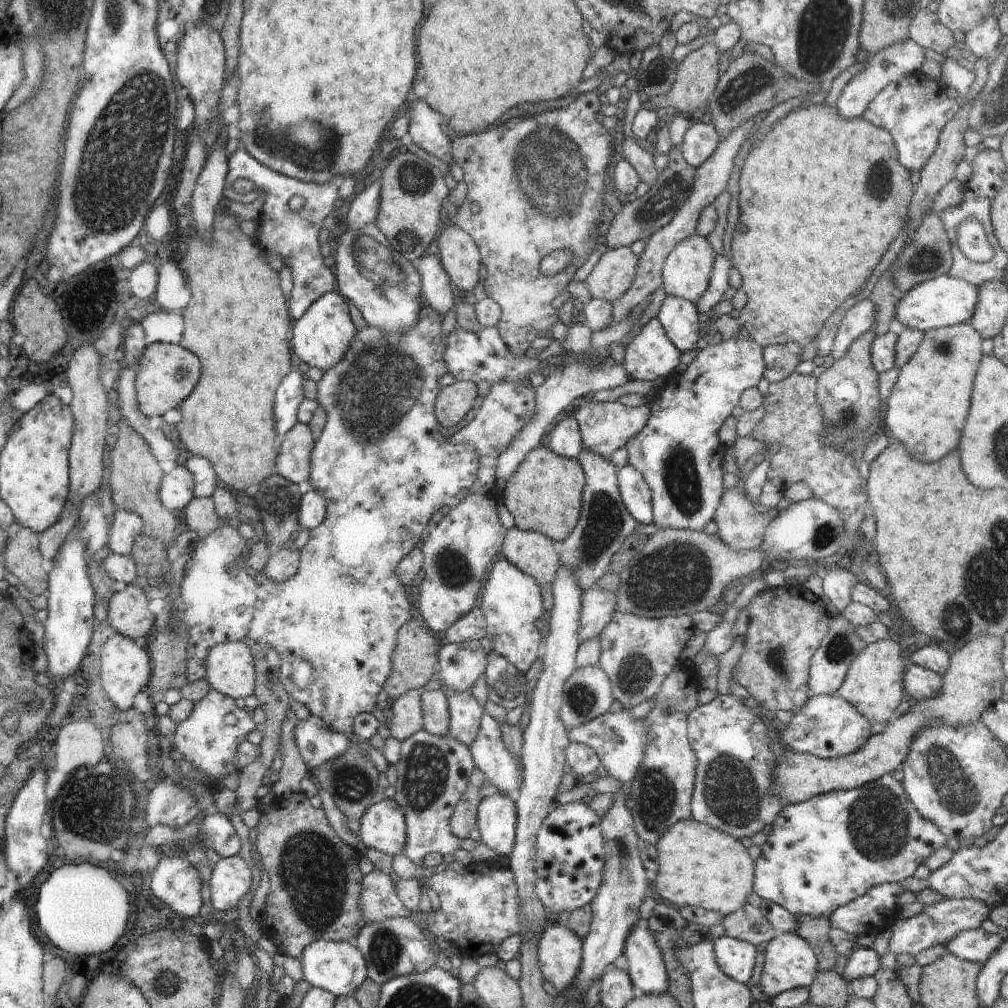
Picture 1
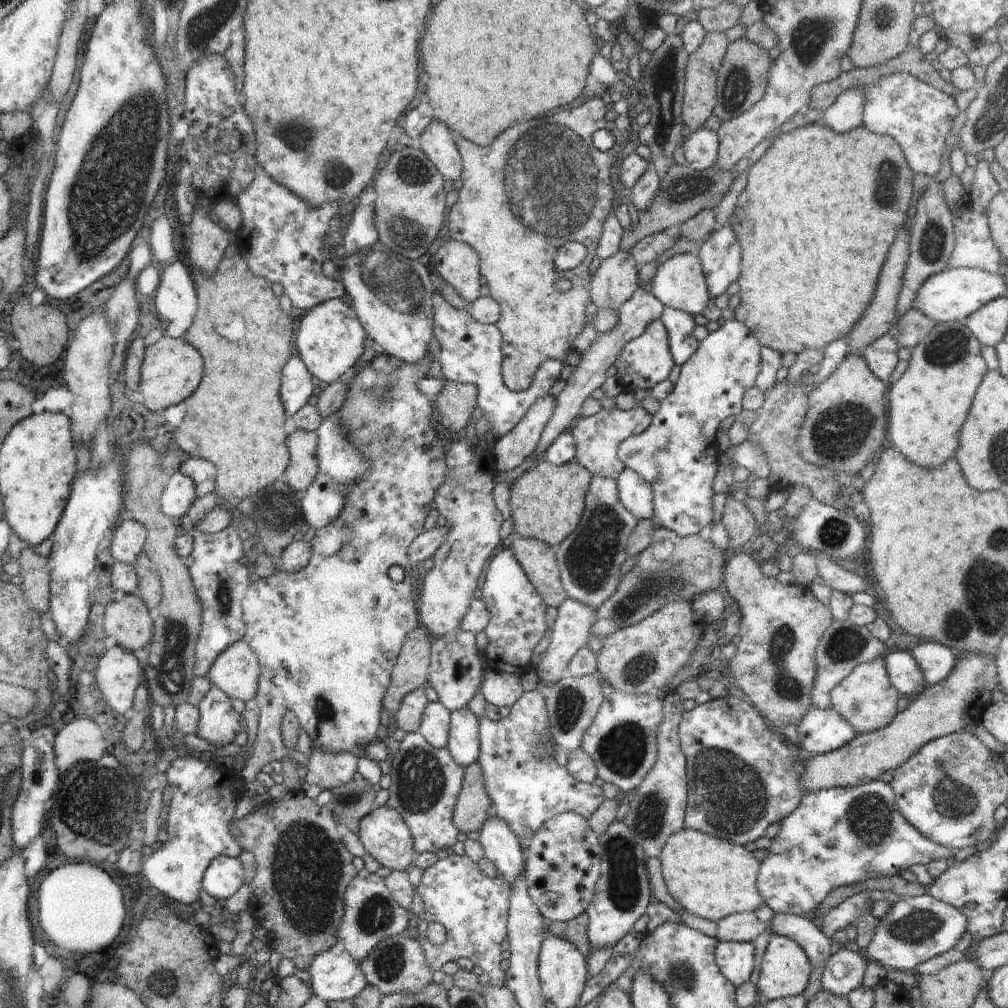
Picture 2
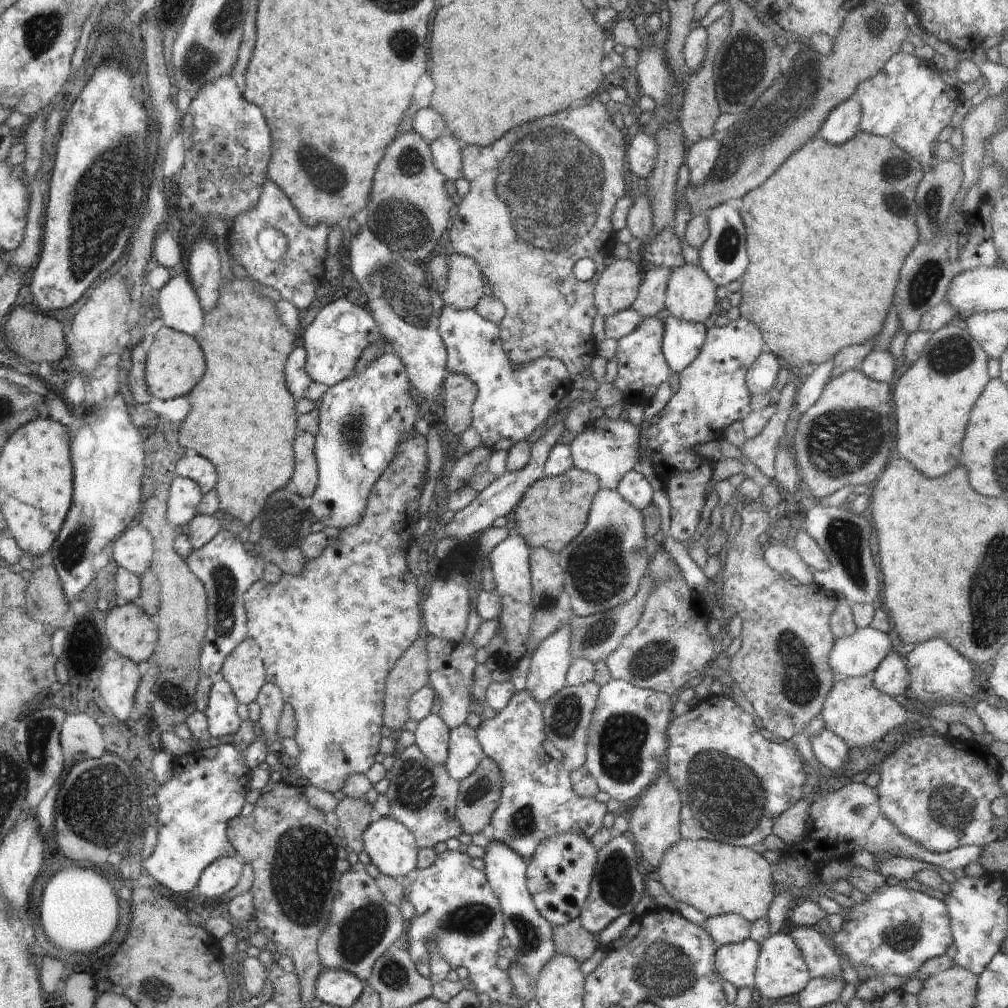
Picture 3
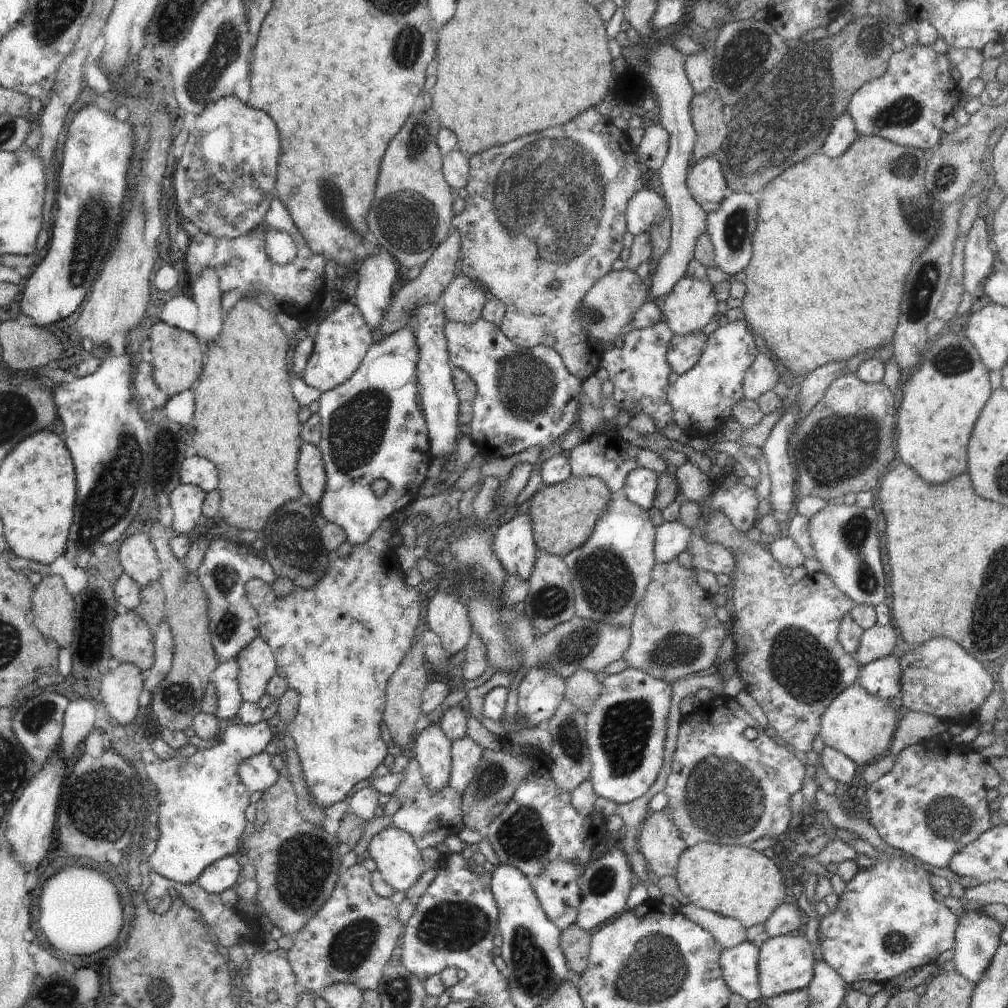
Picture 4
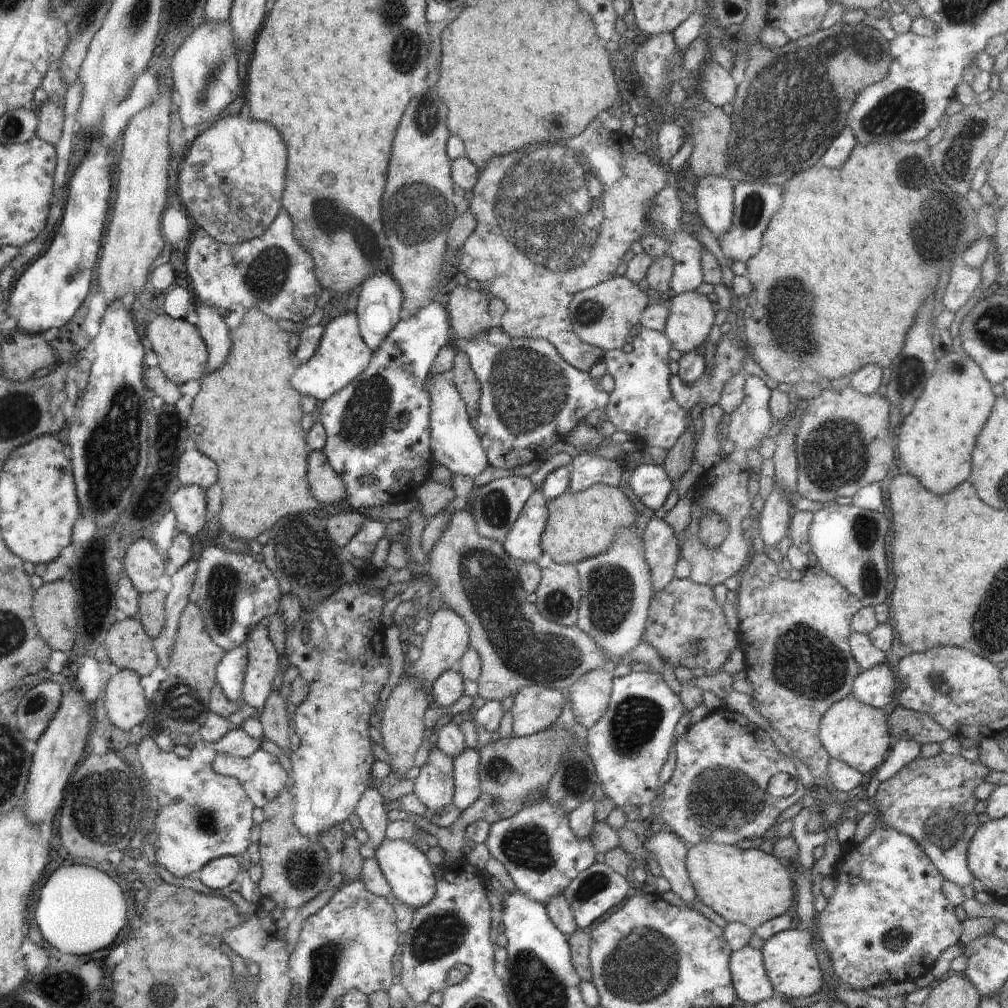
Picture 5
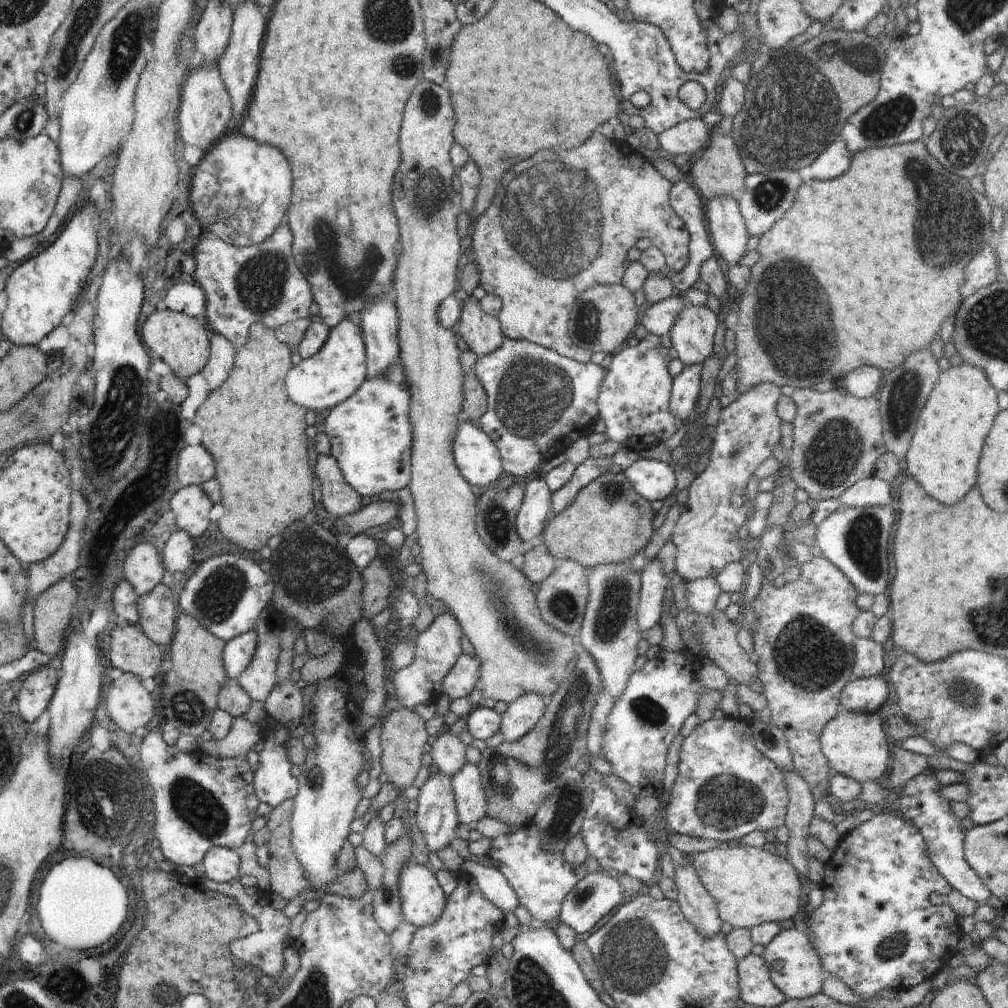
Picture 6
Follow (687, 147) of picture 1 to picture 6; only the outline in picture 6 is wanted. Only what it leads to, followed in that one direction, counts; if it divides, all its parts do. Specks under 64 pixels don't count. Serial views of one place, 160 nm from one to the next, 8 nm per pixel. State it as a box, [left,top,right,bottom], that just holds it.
[704,195,750,265]

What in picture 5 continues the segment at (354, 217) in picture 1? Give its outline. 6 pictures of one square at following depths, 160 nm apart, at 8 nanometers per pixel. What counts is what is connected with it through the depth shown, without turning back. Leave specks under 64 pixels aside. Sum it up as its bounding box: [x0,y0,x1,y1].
[355,274,404,353]

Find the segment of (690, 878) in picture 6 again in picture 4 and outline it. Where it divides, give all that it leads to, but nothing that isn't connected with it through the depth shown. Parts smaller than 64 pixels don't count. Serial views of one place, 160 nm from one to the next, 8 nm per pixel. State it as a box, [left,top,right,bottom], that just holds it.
[637,811,687,878]

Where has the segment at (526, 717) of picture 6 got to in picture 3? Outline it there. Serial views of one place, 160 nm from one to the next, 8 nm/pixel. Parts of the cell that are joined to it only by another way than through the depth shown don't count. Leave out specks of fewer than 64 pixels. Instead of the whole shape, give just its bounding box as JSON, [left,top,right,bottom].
[526,624,573,706]

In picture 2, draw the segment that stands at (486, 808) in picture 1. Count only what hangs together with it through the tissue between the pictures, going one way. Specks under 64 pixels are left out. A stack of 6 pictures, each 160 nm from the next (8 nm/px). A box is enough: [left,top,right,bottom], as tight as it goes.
[480,815,525,884]

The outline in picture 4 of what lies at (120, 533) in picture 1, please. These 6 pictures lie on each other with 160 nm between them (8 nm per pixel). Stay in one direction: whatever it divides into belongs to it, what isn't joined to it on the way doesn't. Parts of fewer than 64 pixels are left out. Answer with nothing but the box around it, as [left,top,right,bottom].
[117,531,160,588]

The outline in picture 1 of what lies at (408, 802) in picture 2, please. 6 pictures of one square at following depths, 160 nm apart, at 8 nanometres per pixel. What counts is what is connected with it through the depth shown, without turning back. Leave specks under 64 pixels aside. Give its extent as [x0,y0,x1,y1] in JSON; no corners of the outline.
[394,728,477,864]

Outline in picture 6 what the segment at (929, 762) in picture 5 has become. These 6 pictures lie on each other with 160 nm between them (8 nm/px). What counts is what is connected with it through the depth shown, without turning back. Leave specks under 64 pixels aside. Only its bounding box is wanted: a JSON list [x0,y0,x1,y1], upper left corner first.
[897,770,995,906]

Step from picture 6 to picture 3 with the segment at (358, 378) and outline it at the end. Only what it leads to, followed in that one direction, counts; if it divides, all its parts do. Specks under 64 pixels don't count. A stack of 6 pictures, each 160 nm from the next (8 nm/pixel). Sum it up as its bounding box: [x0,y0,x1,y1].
[299,298,379,387]

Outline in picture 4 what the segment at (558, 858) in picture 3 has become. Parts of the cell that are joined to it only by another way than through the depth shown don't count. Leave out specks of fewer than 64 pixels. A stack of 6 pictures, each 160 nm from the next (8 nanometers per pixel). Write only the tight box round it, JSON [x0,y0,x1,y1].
[528,860,584,931]

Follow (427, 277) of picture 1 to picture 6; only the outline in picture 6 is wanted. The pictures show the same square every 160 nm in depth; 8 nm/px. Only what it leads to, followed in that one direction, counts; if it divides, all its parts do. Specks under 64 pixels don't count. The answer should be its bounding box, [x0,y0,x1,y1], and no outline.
[475,337,605,481]

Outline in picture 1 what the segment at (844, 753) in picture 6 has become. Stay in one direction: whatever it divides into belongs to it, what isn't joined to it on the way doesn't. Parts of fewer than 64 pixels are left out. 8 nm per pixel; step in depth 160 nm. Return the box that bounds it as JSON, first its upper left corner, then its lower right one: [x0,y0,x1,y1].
[836,638,905,729]

